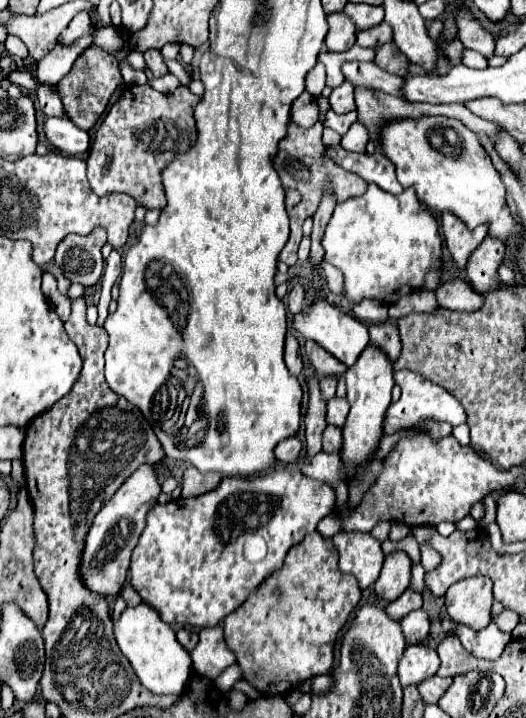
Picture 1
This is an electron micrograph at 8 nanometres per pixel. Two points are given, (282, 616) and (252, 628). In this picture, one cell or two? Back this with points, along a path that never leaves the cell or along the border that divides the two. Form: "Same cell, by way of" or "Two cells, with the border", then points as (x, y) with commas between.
Same cell, by way of (267, 624)

